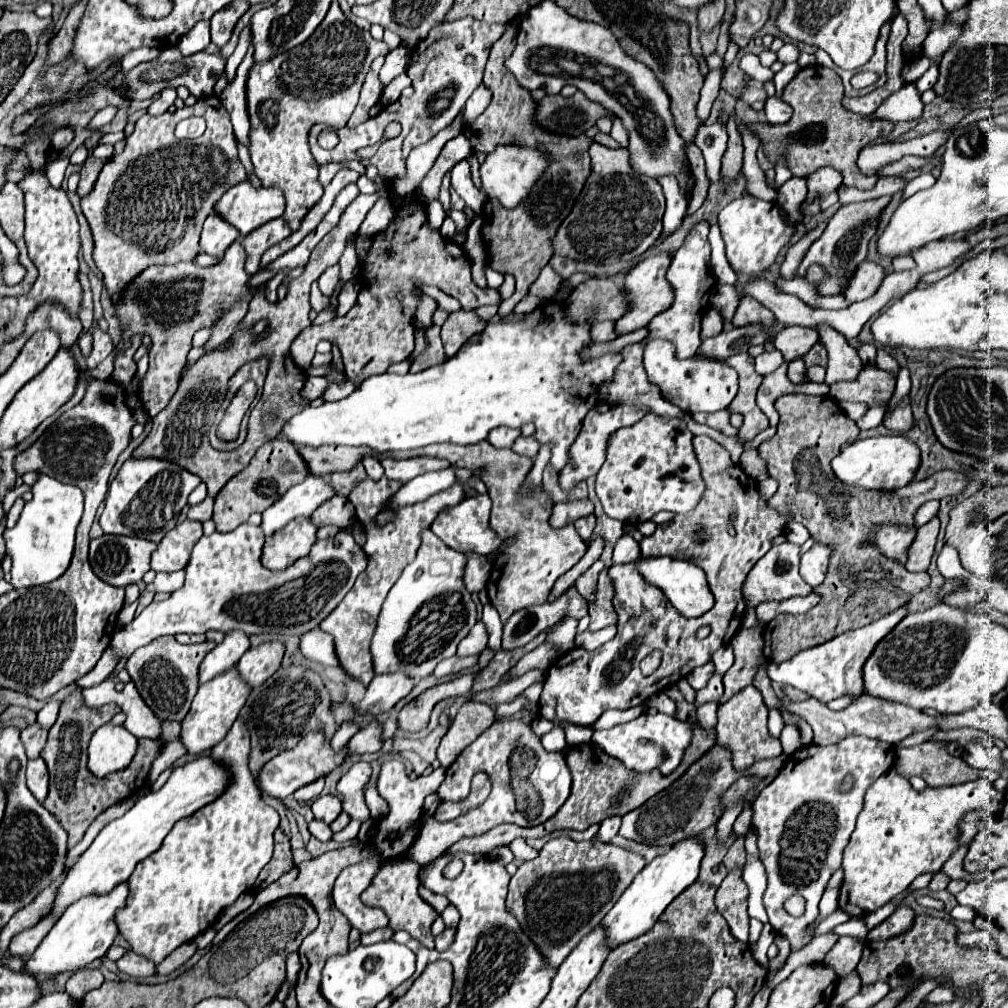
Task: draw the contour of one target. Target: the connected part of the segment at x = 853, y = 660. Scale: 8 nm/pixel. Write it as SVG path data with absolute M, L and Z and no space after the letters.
M899 608L895 610L893 614L887 614L859 630L851 630L847 634L839 634L819 646L813 646L813 648L807 648L799 654L795 654L791 660L785 660L781 664L777 662L767 662L767 674L771 680L779 682L779 684L791 684L803 692L807 692L809 696L817 698L823 696L823 702L827 700L833 700L833 698L839 698L839 696L851 696L853 700L857 700L863 692L863 680L861 680L861 668L863 668L863 662L867 660L867 656L873 652L875 644L887 636L895 624L899 624L899 620L905 616L905 608Z

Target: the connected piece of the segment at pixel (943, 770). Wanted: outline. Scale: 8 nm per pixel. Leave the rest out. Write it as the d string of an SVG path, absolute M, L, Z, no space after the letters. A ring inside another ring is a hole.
M923 742L913 748L899 748L893 766L903 778L921 776L931 788L955 786L981 776L979 768L947 752L945 742Z

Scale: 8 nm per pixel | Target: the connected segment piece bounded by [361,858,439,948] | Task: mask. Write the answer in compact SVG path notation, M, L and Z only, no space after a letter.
M393 858L391 862L383 862L375 878L371 880L371 886L361 894L361 900L369 906L383 908L389 918L389 928L393 930L405 930L413 938L417 938L423 946L433 948L433 934L431 924L439 916L431 904L427 904L419 894L419 864L407 858Z

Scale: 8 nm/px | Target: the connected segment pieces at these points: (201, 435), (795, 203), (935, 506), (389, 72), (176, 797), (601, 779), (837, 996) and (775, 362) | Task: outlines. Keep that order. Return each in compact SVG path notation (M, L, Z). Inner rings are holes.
M359 194L355 198L355 202L351 202L351 206L347 206L347 210L343 212L343 216L341 216L339 224L335 226L335 230L331 230L315 246L303 274L299 278L293 278L293 282L289 282L289 292L287 292L287 296L283 300L271 304L265 298L263 284L260 286L255 296L253 296L253 300L249 302L247 316L239 322L239 326L231 334L231 342L221 350L211 350L211 352L203 354L185 372L185 376L181 378L179 388L173 394L171 402L153 418L153 428L151 428L149 436L143 440L143 444L139 448L135 448L135 452L133 452L135 458L163 458L167 462L175 462L175 464L183 466L185 470L189 470L191 474L199 476L209 486L209 496L215 496L223 488L227 478L235 476L237 472L241 472L249 464L249 460L257 452L257 448L261 448L267 440L277 438L277 432L281 430L279 422L275 426L267 428L267 430L263 430L263 426L261 426L261 414L265 410L277 410L281 414L281 418L285 420L291 414L295 414L295 412L299 412L299 410L303 410L305 406L311 404L301 394L301 390L303 390L303 386L307 382L307 374L305 374L305 370L295 366L295 362L293 362L293 358L289 354L289 348L291 348L291 342L297 338L297 334L311 324L311 320L309 320L309 310L311 310L309 286L311 286L311 282L317 280L319 274L325 272L325 268L339 262L339 258L341 258L343 250L345 250L347 236L357 232L359 224L367 216L367 212L375 204L375 200L377 200L377 194ZM259 320L267 320L267 328L261 334L253 334L251 328ZM259 358L269 360L269 370L267 370L263 396L255 404L255 408L251 410L251 416L249 416L247 438L235 450L229 450L229 452L215 450L209 444L209 428L213 426L217 410L221 408L221 402L225 398L229 380L233 378L233 374L243 364L247 364L249 360L259 360Z
M793 176L789 178L781 188L779 188L779 198L777 198L777 206L783 212L783 218L791 224L799 224L801 222L801 214L799 214L799 206L805 200L807 194L807 186L805 186L805 178Z
M939 500L925 502L915 514L915 526L919 527L929 522L937 514L937 510L939 510Z
M397 46L395 50L391 50L387 54L387 60L381 68L381 82L383 82L383 88L399 74L403 74L407 70L407 62L409 62L409 50L403 48L403 46Z
M199 756L193 762L175 768L163 788L159 788L157 792L149 792L125 816L109 822L93 840L93 844L71 862L63 884L55 892L55 902L49 916L61 918L67 906L71 906L75 900L87 894L107 894L109 890L113 890L113 886L125 882L137 862L159 850L163 838L169 834L177 820L191 816L207 802L213 802L217 796L221 796L227 784L229 774L209 756Z
M671 686L671 698L677 702L679 710L677 710L677 718L691 722L695 726L695 734L691 740L691 746L687 748L681 766L671 772L669 776L661 776L659 770L647 772L647 774L637 774L637 772L629 772L619 760L603 754L603 750L599 750L599 746L587 742L587 744L579 744L579 746L571 746L567 752L567 766L571 770L573 776L573 788L571 788L571 796L567 798L567 802L559 808L559 812L549 818L545 824L539 824L535 828L519 828L515 824L499 824L495 828L491 828L487 834L481 836L473 836L473 838L463 838L457 844L453 844L447 852L455 854L455 852L471 852L471 854L487 854L497 846L507 846L511 840L515 838L543 838L555 830L561 828L573 828L573 830L585 830L591 824L601 824L605 818L615 816L615 814L627 814L635 808L639 808L643 802L647 802L651 796L659 794L661 790L669 788L679 776L683 776L687 772L687 768L697 762L707 750L711 750L711 746L715 744L715 730L711 732L703 732L697 724L695 718L695 706L691 706L689 702L683 700L681 692L677 686Z
M851 972L849 976L845 976L845 978L841 978L837 982L837 990L835 990L831 1002L835 1006L841 1006L845 1000L849 1000L851 996L855 996L859 990L861 990L861 978L859 978L857 972Z
M773 350L773 352L763 352L755 358L755 370L761 374L761 376L767 376L771 372L775 372L779 366L783 364L783 356L779 354L779 350Z

